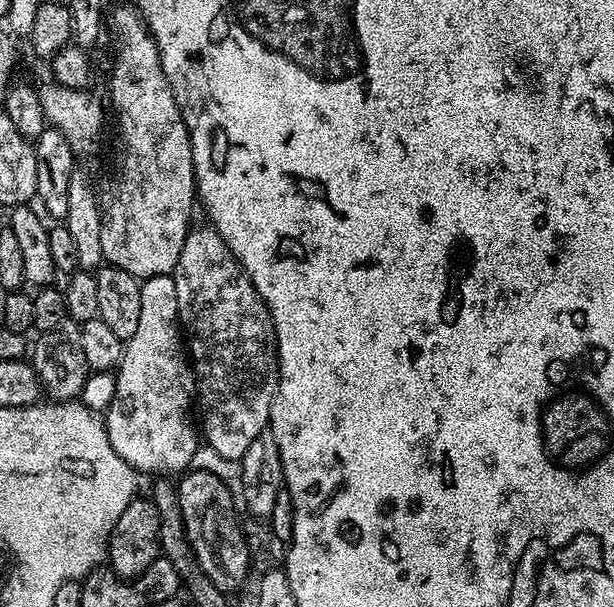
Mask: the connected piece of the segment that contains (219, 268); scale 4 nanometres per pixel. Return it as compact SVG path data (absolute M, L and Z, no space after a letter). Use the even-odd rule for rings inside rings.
M211 225L204 226L205 227L194 226L192 230L190 230L188 237L183 241L183 253L179 253L179 265L175 265L175 269L172 273L173 280L175 281L175 297L177 298L177 317L181 324L181 330L183 332L184 338L187 340L187 354L191 360L191 366L195 376L195 403L199 408L199 415L201 411L201 423L199 419L200 434L203 436L204 442L205 439L207 442L209 442L210 449L213 450L219 458L239 461L243 457L243 453L247 453L247 449L249 446L251 446L251 441L255 441L255 437L259 437L261 432L266 430L269 421L269 410L273 404L273 398L277 394L277 376L279 374L279 364L277 362L277 335L273 332L273 318L271 317L271 313L267 309L267 305L259 297L259 293L253 288L253 282L249 280L248 273L246 273L245 270L241 267L241 263L231 253L231 249L229 246L227 246L227 244L225 244L223 237L219 237L219 233L215 230L215 228Z

